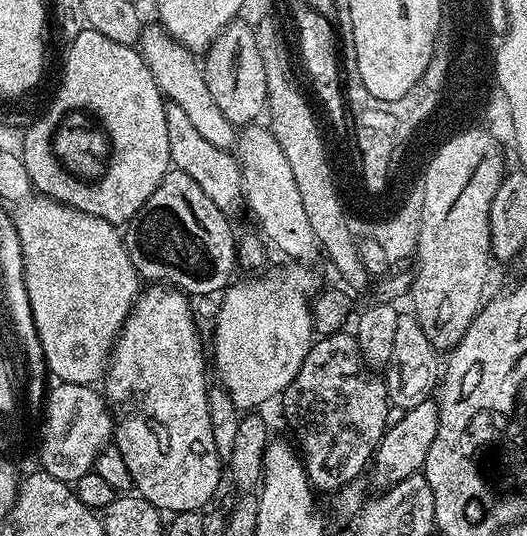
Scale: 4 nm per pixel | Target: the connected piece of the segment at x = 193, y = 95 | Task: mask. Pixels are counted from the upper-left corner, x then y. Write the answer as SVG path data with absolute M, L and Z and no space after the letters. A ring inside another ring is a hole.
M147 24L139 39L141 52L145 55L146 63L156 79L158 89L163 96L178 107L183 108L187 118L191 120L192 127L207 139L208 143L221 149L233 150L237 146L237 130L231 122L224 117L216 99L209 94L208 85L203 77L201 64L197 56L189 49L179 45L178 42L169 41L169 33L161 24ZM167 43L169 43L167 45ZM166 46L167 53L160 53L162 47Z

